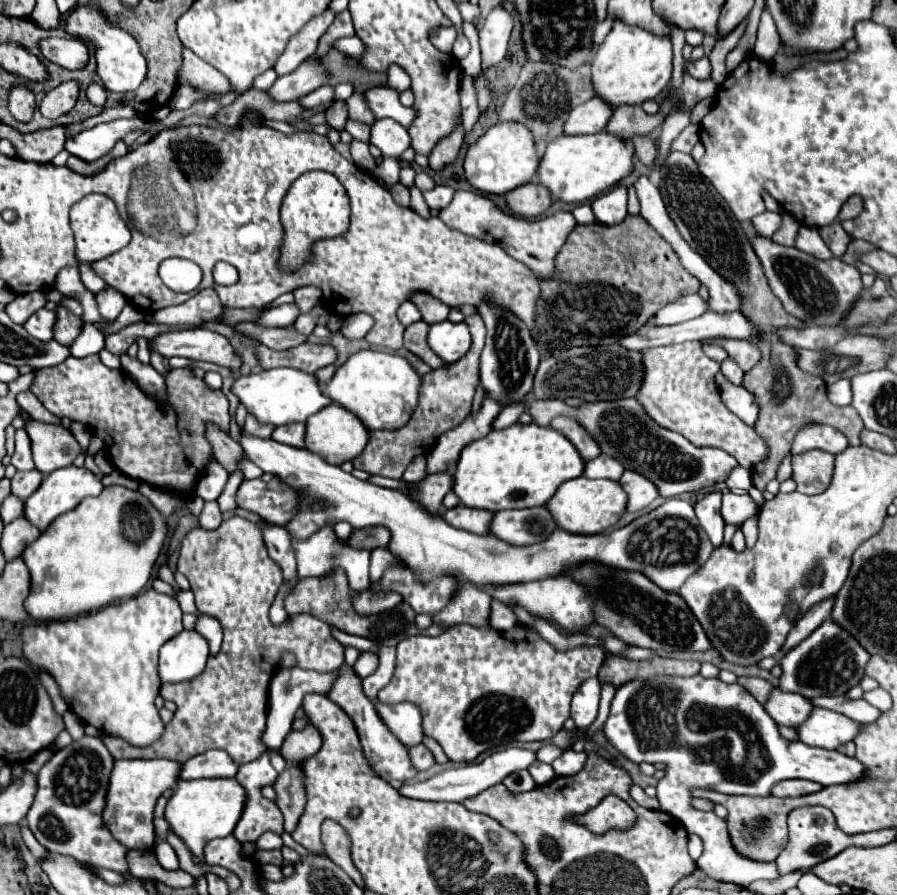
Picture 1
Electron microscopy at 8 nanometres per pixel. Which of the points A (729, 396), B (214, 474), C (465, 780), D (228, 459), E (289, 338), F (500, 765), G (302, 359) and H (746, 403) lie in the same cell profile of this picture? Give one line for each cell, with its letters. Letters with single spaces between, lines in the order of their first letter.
A H
B
C F
D
E
G

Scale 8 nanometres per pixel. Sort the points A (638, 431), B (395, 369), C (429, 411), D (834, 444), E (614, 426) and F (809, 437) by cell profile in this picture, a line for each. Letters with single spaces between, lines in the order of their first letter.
A E
B
C
D F

